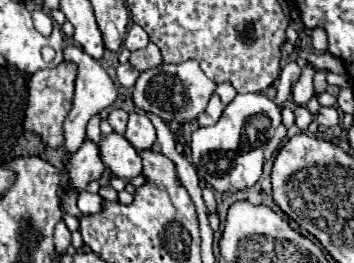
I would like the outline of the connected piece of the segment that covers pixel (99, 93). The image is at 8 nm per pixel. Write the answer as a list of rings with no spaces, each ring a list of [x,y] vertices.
[[[68,46],[64,50],[64,60],[70,60],[70,62],[76,62],[78,64],[76,96],[74,96],[72,110],[68,112],[68,116],[64,120],[64,164],[68,164],[70,162],[70,156],[74,156],[74,152],[82,146],[82,142],[86,138],[86,124],[88,124],[88,120],[94,114],[98,114],[104,108],[108,108],[116,100],[116,86],[110,80],[110,76],[106,74],[106,70],[94,58],[90,58],[82,48]]]

